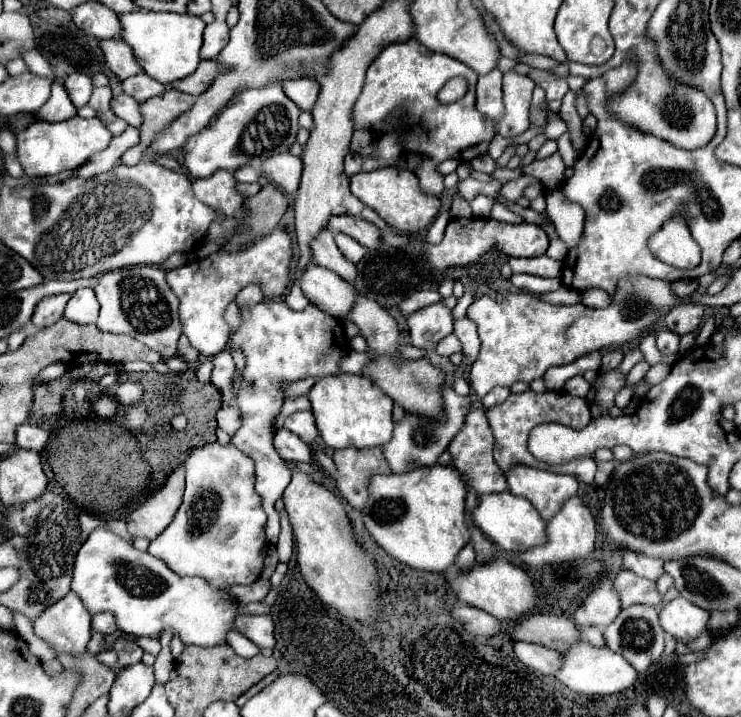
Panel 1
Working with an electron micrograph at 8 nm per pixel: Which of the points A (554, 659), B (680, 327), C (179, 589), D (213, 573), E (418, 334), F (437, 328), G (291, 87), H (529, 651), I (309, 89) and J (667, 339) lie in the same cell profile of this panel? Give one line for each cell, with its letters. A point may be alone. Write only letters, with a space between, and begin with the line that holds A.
A H
B
C
D
E F
G I
J

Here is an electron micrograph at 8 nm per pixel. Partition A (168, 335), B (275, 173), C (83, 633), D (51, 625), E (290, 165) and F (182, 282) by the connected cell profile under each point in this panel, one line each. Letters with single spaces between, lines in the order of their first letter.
A
B E
C D
F

